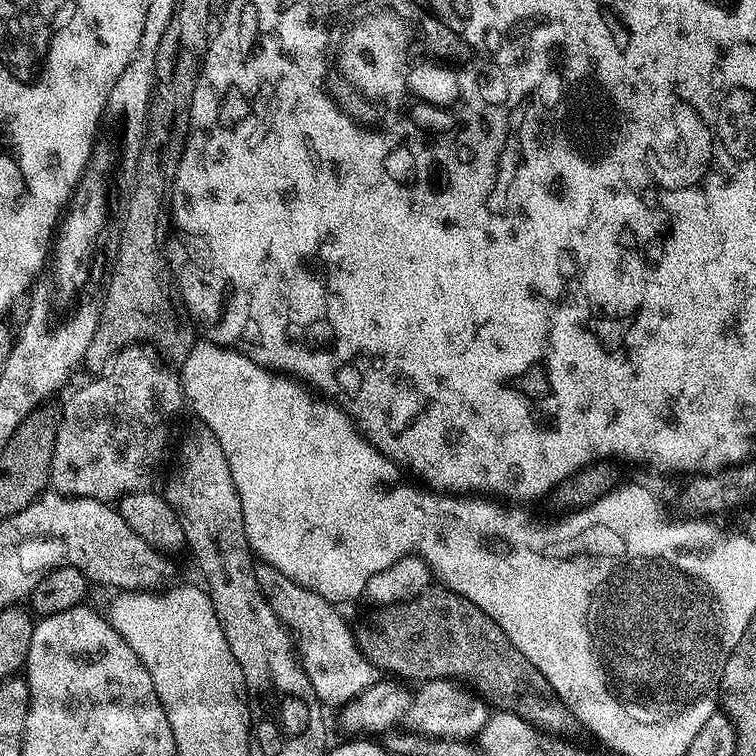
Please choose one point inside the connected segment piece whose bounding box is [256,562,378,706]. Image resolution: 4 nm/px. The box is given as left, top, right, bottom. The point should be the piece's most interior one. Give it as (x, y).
(326, 648)

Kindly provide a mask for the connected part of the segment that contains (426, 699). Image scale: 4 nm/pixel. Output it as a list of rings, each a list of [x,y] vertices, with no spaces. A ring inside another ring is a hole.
[[[426,680],[417,688],[420,689],[411,693],[402,717],[402,724],[408,727],[405,729],[409,733],[434,740],[471,741],[488,721],[489,705],[457,681]]]

